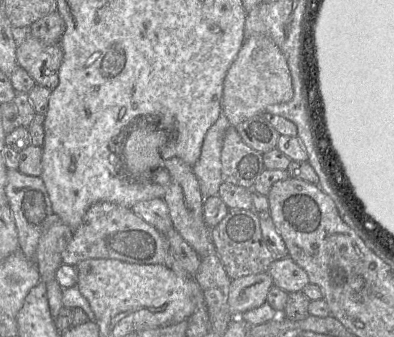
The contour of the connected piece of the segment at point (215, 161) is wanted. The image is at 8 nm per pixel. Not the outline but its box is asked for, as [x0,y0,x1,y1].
[193,109,231,198]

